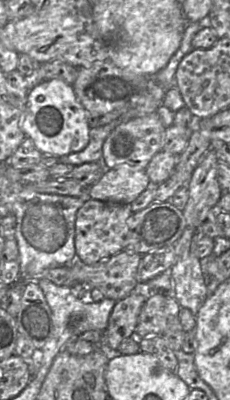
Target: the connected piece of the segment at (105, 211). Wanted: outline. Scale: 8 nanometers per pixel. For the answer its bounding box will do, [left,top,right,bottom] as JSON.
[75,199,133,264]

